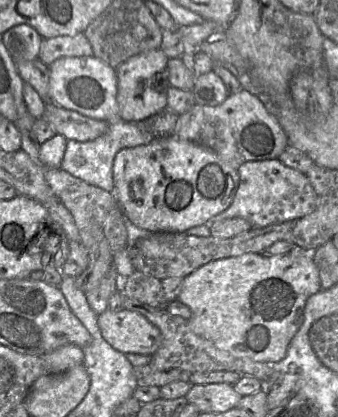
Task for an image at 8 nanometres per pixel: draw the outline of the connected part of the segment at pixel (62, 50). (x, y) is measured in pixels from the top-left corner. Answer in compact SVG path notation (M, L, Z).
M83 32L76 35L62 35L43 38L39 59L49 66L60 57L85 57L92 55L92 47Z

